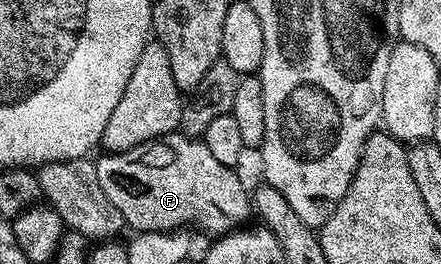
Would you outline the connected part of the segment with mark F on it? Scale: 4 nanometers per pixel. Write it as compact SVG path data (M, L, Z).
M185 132L165 134L163 138L155 138L124 152L106 152L102 159L94 162L96 176L100 176L100 188L108 200L120 212L123 223L131 226L134 232L167 232L189 227L189 222L199 222L206 230L226 232L238 228L252 214L252 198L246 194L246 186L234 175L231 167L220 164L220 160L208 152L205 141L201 137L191 136Z

